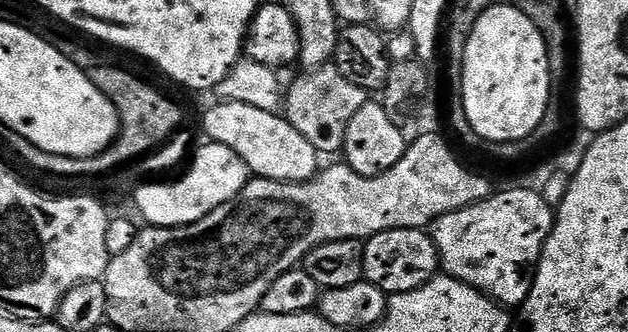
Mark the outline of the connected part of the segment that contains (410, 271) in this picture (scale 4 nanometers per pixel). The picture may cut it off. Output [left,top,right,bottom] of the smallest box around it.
[361,229,440,294]

